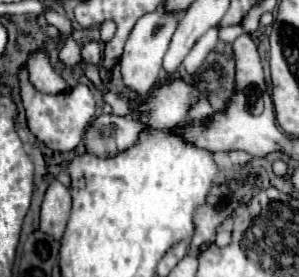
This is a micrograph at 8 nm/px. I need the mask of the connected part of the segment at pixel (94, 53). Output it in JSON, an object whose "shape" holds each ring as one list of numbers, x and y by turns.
{"shape":[[92,40,92,42,82,46,82,60,86,64,94,64,96,68,100,68,102,56,104,56,102,52,104,52,104,44,100,40]]}

